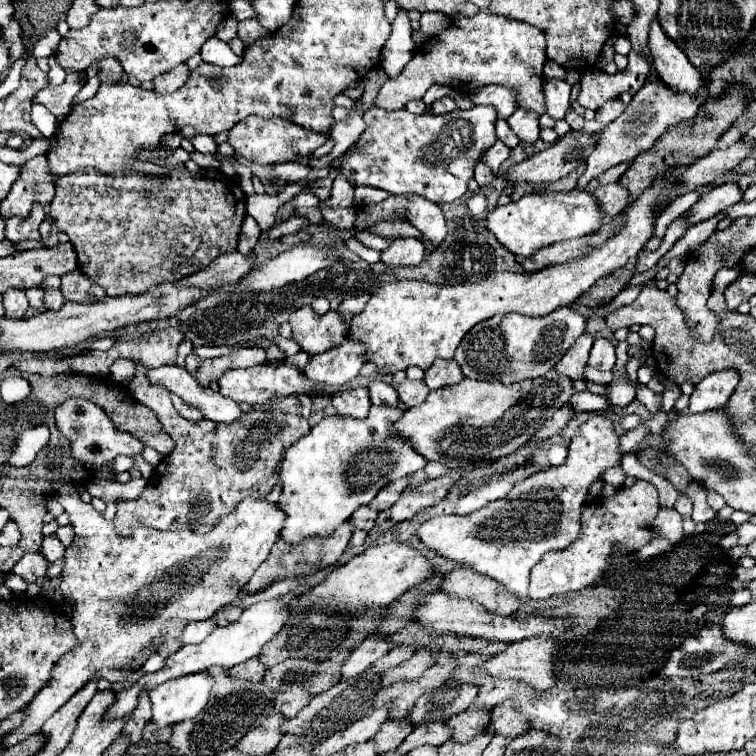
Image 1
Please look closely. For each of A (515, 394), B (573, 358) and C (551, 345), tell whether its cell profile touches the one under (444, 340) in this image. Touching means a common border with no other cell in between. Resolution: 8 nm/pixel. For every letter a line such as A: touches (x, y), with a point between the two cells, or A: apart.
A: apart
B: apart
C: touches (504, 313)

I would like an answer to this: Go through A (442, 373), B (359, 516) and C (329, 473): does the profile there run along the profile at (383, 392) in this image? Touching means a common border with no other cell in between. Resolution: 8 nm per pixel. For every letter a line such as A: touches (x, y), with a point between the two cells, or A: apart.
A: apart
B: apart
C: touches (385, 404)

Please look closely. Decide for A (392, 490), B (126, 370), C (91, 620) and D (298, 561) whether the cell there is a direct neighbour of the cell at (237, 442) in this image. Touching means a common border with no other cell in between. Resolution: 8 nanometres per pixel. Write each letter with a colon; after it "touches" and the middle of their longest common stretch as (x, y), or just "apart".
A: apart
B: touches (134, 375)
C: touches (150, 528)
D: apart

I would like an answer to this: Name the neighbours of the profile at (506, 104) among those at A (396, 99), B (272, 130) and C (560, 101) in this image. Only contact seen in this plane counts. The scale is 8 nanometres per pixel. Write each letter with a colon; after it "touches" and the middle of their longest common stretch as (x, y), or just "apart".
A: touches (498, 84)
B: apart
C: apart

